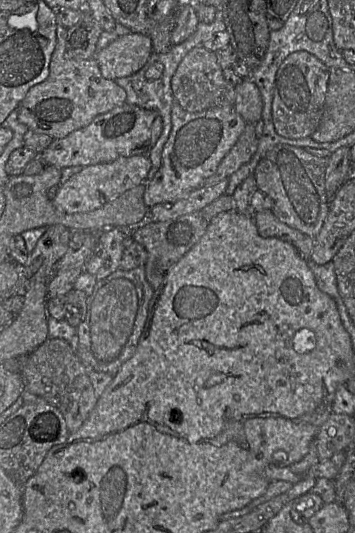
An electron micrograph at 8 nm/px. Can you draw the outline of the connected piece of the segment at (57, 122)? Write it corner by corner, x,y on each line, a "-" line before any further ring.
56,27
56,47
51,57
48,78
33,86
18,107
18,120
28,129
61,139
88,126
96,116
126,104
126,92
115,81
102,77
97,61
66,57
67,28

